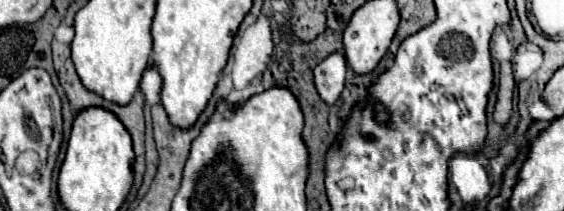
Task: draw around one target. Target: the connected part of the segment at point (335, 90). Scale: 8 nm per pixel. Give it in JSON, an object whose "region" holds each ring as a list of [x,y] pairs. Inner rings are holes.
{"region":[[[341,50],[333,52],[321,64],[315,66],[315,70],[313,70],[315,86],[317,86],[319,96],[327,104],[333,104],[339,98],[339,94],[343,92],[347,70],[349,70],[347,68],[347,58],[345,58],[345,54]]]}

